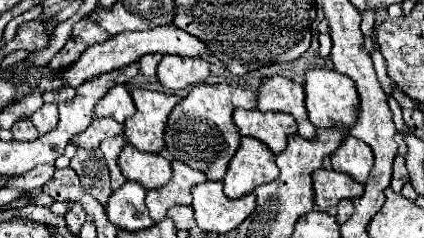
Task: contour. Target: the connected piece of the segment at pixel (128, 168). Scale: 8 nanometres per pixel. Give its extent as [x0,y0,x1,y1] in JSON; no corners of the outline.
[118,143,172,189]

